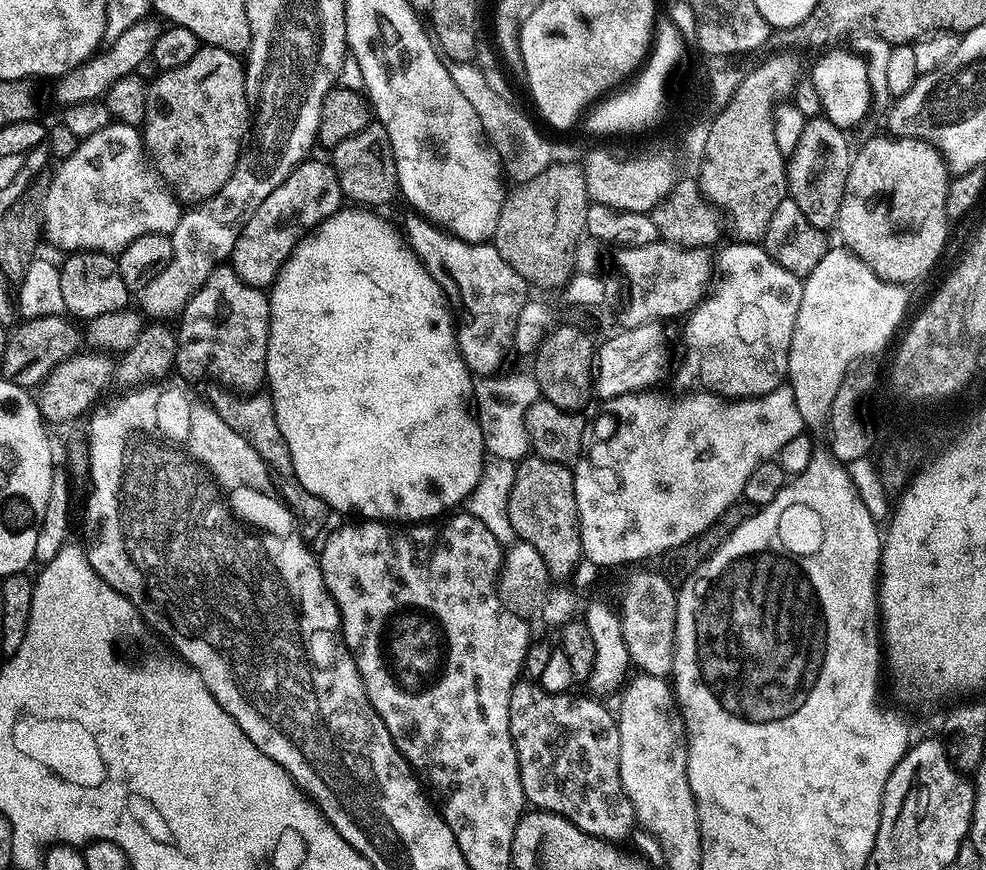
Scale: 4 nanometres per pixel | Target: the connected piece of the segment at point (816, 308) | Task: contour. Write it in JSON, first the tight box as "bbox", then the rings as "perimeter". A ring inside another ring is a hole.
{"bbox":[786,246,908,429],"perimeter":[[[843,246],[829,247],[828,253],[822,258],[822,262],[818,262],[818,266],[814,266],[814,270],[809,272],[804,280],[804,289],[802,290],[802,302],[798,306],[798,318],[794,326],[794,334],[790,342],[790,354],[788,355],[788,374],[786,377],[787,383],[794,390],[794,402],[798,402],[798,414],[802,414],[802,422],[805,429],[820,428],[829,423],[832,407],[834,406],[834,398],[838,394],[838,386],[842,386],[842,378],[846,374],[846,370],[850,366],[850,362],[854,362],[863,356],[875,357],[876,352],[880,352],[892,340],[892,335],[896,332],[896,327],[904,320],[904,311],[908,308],[908,292],[907,287],[899,284],[885,284],[884,281],[879,280],[872,268],[866,266],[866,262],[862,262],[854,255],[853,252],[848,251]]]}

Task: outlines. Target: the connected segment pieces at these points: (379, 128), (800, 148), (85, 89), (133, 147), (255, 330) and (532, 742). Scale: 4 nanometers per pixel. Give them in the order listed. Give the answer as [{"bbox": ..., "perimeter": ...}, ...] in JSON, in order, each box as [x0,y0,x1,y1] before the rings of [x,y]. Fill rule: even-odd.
[{"bbox":[330,122,400,209],"perimeter":[[[379,122],[367,124],[358,134],[350,134],[346,142],[338,142],[336,148],[331,149],[330,163],[338,178],[340,195],[345,201],[356,206],[367,206],[369,209],[379,209],[379,204],[388,204],[397,199],[400,183],[398,182],[398,166],[394,166],[394,150],[390,150],[390,134]]]},{"bbox":[785,116,852,229],"perimeter":[[[823,116],[809,117],[785,165],[789,199],[816,228],[829,229],[836,220],[852,157],[852,148],[849,148],[846,136],[843,129],[834,126]]]},{"bbox":[55,18,161,106],"perimeter":[[[145,18],[134,22],[130,30],[125,30],[119,38],[114,38],[107,46],[93,52],[92,57],[85,60],[79,68],[59,77],[55,84],[56,100],[60,106],[99,100],[110,90],[110,86],[114,86],[114,82],[118,82],[118,78],[139,73],[144,60],[146,64],[152,55],[152,47],[154,42],[158,42],[161,27],[161,21],[156,18]]]},{"bbox":[43,122,182,254],"perimeter":[[[110,122],[102,130],[98,130],[98,134],[90,134],[90,138],[79,141],[75,145],[77,148],[65,158],[52,173],[52,181],[49,190],[46,191],[43,207],[43,235],[48,238],[49,242],[56,248],[61,248],[61,253],[71,254],[74,252],[106,252],[109,254],[118,254],[126,246],[130,246],[130,242],[134,242],[134,238],[142,238],[142,234],[150,234],[151,232],[163,232],[170,234],[174,230],[174,226],[178,226],[182,205],[167,187],[158,179],[155,171],[150,167],[149,161],[146,159],[146,149],[142,139],[142,132],[139,127],[131,124],[121,124],[119,122]]]},{"bbox":[175,266,270,394],"perimeter":[[[221,266],[213,270],[210,278],[202,282],[200,289],[193,294],[178,317],[180,328],[175,329],[175,371],[180,371],[179,375],[188,382],[196,382],[192,380],[209,376],[210,379],[220,383],[217,385],[221,389],[243,390],[248,394],[259,393],[266,384],[266,350],[270,322],[268,297],[269,293],[265,289],[255,288],[242,282],[242,278],[238,278],[238,274],[230,266]]]},{"bbox":[510,678,637,842],"perimeter":[[[528,678],[517,680],[512,693],[510,694],[510,734],[514,742],[514,750],[518,758],[518,770],[520,771],[520,781],[522,782],[522,790],[524,791],[525,801],[529,805],[535,806],[537,809],[553,812],[559,816],[564,816],[574,826],[578,826],[586,834],[597,836],[603,840],[611,840],[613,842],[624,842],[624,840],[633,835],[634,829],[637,827],[636,815],[634,814],[634,806],[630,802],[630,798],[624,793],[622,786],[622,778],[620,777],[620,739],[618,738],[618,726],[616,725],[616,716],[604,704],[592,700],[588,704],[588,712],[584,712],[584,708],[576,700],[571,700],[571,695],[562,692],[547,692],[545,688],[540,687],[539,683],[533,682]]]}]

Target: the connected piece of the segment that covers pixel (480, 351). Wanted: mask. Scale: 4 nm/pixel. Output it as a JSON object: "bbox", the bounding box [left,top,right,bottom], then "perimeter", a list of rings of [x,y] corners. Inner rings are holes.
{"bbox":[402,214,530,377],"perimeter":[[[408,214],[402,223],[402,232],[408,245],[414,250],[416,257],[428,268],[428,273],[439,282],[441,288],[449,293],[456,292],[456,300],[460,303],[458,308],[458,323],[456,324],[456,341],[460,347],[462,358],[466,362],[468,371],[477,377],[491,377],[499,373],[507,358],[508,352],[513,351],[512,339],[514,326],[518,322],[518,314],[522,314],[522,306],[530,299],[530,285],[528,281],[519,276],[498,254],[495,243],[471,244],[451,236],[442,228],[424,219],[419,214]]]}

